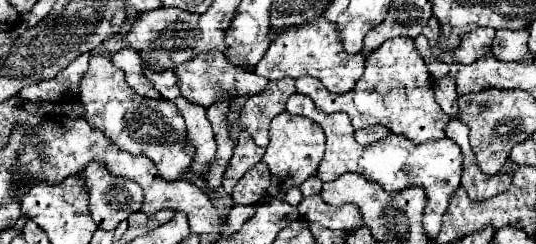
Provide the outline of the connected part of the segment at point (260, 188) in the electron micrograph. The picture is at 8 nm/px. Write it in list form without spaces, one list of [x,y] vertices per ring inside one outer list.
[[[259,164],[253,166],[243,178],[233,186],[233,202],[235,204],[255,204],[259,202],[269,188],[269,170]]]

